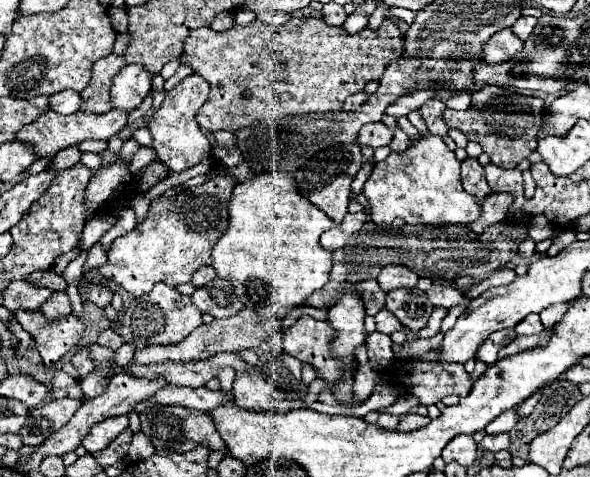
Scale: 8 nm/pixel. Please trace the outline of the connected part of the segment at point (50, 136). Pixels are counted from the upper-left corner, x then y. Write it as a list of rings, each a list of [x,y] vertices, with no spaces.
[[[48,110],[44,114],[40,114],[40,118],[28,126],[22,126],[16,134],[18,140],[22,142],[30,142],[36,148],[38,156],[48,156],[48,154],[56,154],[58,150],[64,150],[68,146],[74,146],[76,142],[82,140],[110,140],[112,136],[116,136],[124,126],[126,126],[126,118],[128,112],[122,110],[110,110],[106,114],[86,114],[86,112],[76,112],[76,114],[58,114],[54,110]]]

